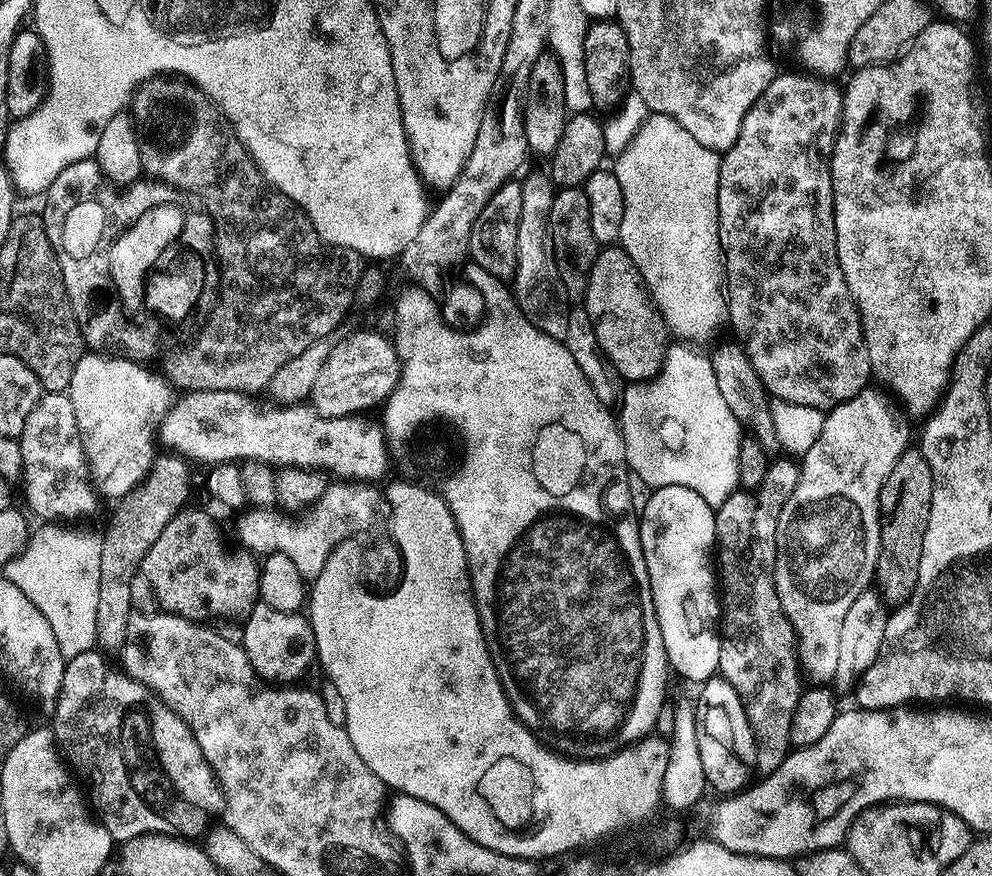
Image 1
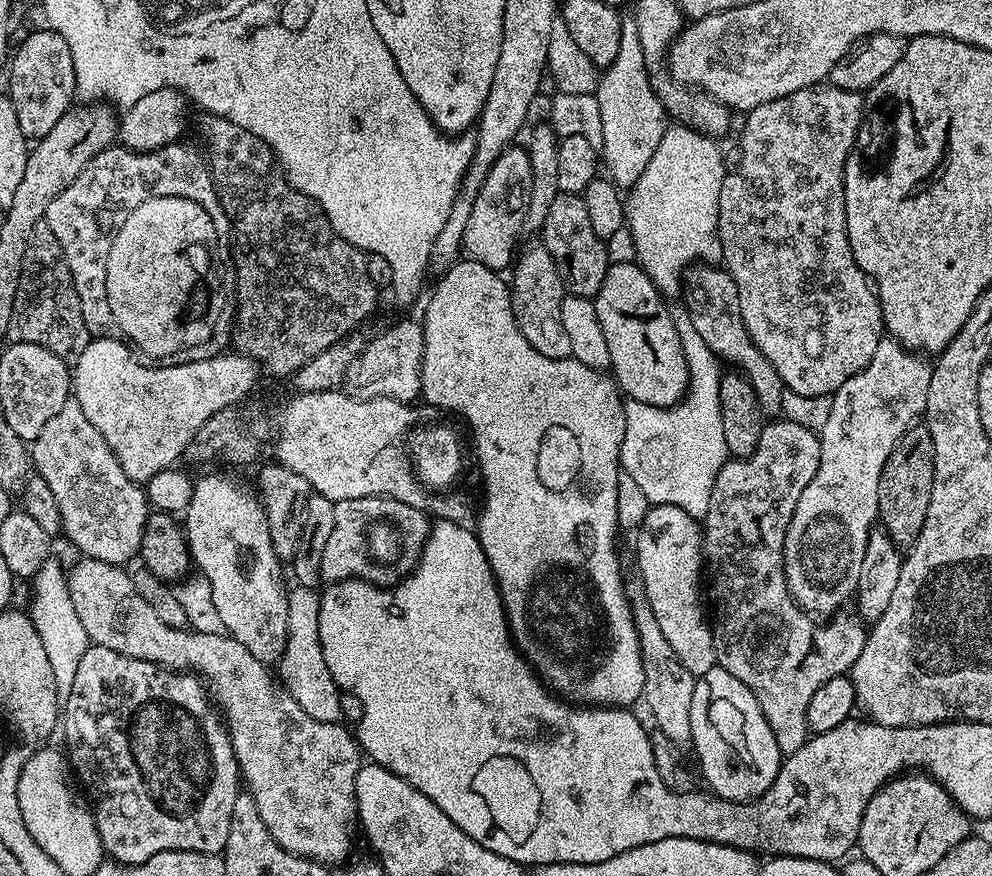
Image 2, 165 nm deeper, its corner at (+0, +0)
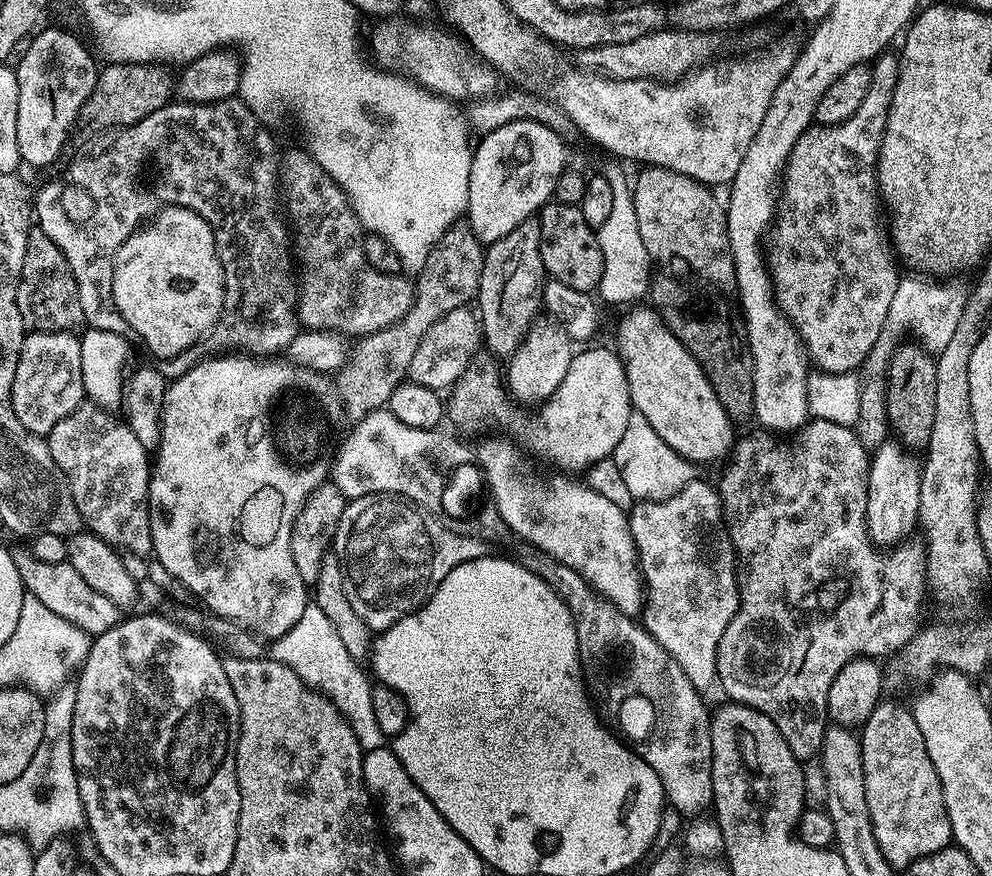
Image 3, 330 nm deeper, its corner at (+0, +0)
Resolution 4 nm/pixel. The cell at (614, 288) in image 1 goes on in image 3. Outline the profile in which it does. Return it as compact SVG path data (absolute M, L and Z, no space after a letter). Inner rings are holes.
M632 306L616 328L615 351L626 370L626 382L630 390L632 407L642 414L646 422L681 456L693 465L708 464L711 460L723 461L732 451L734 421L722 410L722 402L714 394L707 374L698 362L674 338L664 325L664 319L651 307Z

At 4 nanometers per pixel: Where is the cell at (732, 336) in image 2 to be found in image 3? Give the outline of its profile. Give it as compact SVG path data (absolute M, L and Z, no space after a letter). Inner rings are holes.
M644 166L639 169L641 172L637 174L636 180L634 176L634 187L631 189L635 213L638 218L639 233L643 241L643 245L651 249L655 244L658 247L664 248L664 252L668 256L684 256L684 260L701 276L704 280L709 280L712 284L717 284L720 288L735 289L736 286L736 271L734 270L734 258L730 250L730 238L728 237L728 214L725 205L715 196L713 189L707 184L699 184L694 178L690 178L686 174L678 174L669 168L653 168L651 166Z

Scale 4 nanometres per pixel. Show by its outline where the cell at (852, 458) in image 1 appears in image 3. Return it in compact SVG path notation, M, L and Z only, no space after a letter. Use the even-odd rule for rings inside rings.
M932 278L901 279L898 290L894 290L894 299L890 301L890 310L886 314L886 322L882 326L882 334L878 334L878 342L874 342L874 350L865 358L862 365L863 380L860 386L860 405L854 417L854 431L862 446L867 450L875 450L889 439L888 411L884 390L888 374L888 364L893 353L901 347L903 336L913 336L915 343L929 354L938 354L946 350L958 321L962 319L962 310L966 299L965 289L960 289L956 282L937 282Z

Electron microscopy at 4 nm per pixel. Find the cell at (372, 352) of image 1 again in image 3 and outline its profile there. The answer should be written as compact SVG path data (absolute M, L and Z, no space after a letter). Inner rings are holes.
M468 306L450 310L450 314L438 318L438 322L434 322L434 326L430 326L430 330L426 330L418 350L414 350L414 358L407 379L418 386L435 390L451 389L473 361L472 354L481 342L482 329L477 313Z

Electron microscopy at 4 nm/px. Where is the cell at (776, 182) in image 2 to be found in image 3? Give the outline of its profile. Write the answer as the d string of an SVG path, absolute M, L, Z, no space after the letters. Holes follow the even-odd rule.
M888 55L877 56L871 65L870 90L866 94L866 98L862 98L862 106L858 106L858 110L854 110L854 114L850 114L850 118L846 118L840 124L825 124L808 128L800 135L798 142L794 142L794 146L788 154L788 160L784 163L782 183L779 185L778 199L774 204L774 215L766 232L766 269L771 277L774 301L781 315L796 329L807 359L813 365L816 363L815 367L821 372L855 373L863 365L865 358L870 354L870 350L874 350L874 342L878 342L878 334L882 334L882 326L886 322L886 314L890 310L890 301L894 299L894 290L898 290L902 279L901 273L896 273L898 260L886 239L885 227L883 230L880 226L882 204L878 199L876 187L876 159L880 153L880 143L884 137L886 118L890 114L890 102L894 98L894 86L898 82L898 74L900 73L899 55Z

